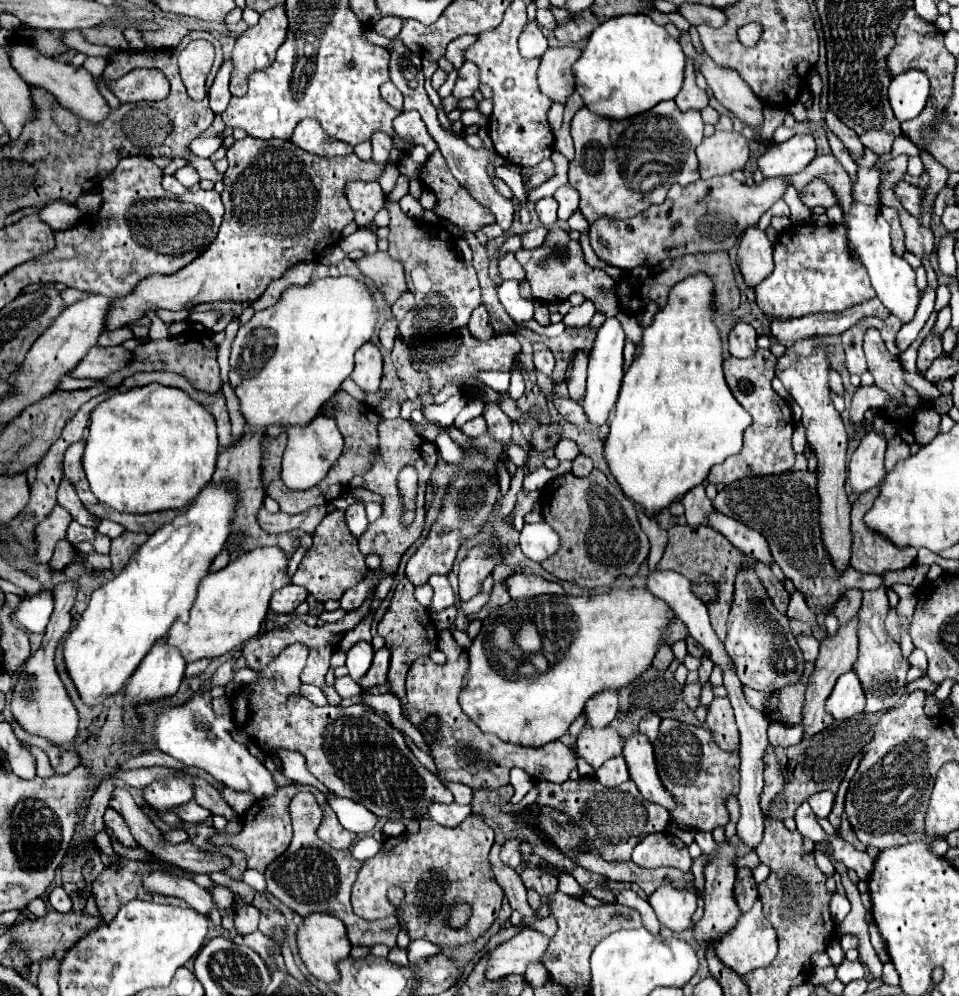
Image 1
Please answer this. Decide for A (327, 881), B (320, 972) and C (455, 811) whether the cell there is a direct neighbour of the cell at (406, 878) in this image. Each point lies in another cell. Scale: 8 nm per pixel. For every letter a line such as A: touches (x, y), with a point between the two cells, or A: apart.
A: touches (359, 914)
B: apart
C: touches (445, 826)

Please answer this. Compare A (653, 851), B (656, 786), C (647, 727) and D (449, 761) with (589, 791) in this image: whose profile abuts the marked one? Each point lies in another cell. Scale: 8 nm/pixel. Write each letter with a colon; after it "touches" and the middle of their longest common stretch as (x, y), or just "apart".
A: touches (643, 839)
B: touches (647, 799)
C: apart
D: touches (552, 781)

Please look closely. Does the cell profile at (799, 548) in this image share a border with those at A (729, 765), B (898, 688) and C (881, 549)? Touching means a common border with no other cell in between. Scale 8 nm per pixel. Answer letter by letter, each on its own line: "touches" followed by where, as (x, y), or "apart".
A: apart
B: touches (873, 588)
C: touches (863, 572)

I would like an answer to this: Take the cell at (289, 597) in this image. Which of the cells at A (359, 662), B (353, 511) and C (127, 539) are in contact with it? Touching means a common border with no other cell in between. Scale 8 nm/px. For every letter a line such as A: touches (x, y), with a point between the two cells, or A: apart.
A: apart
B: apart
C: apart

